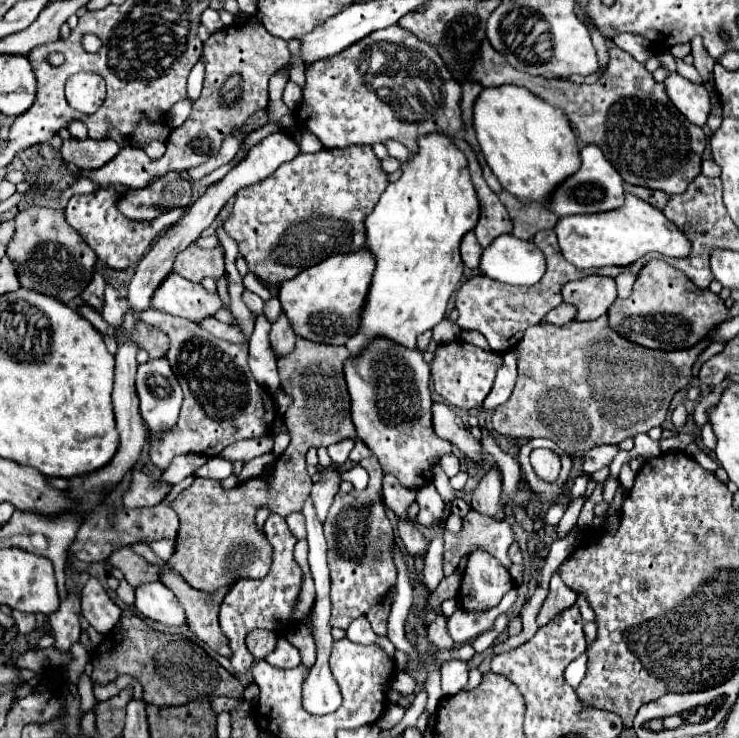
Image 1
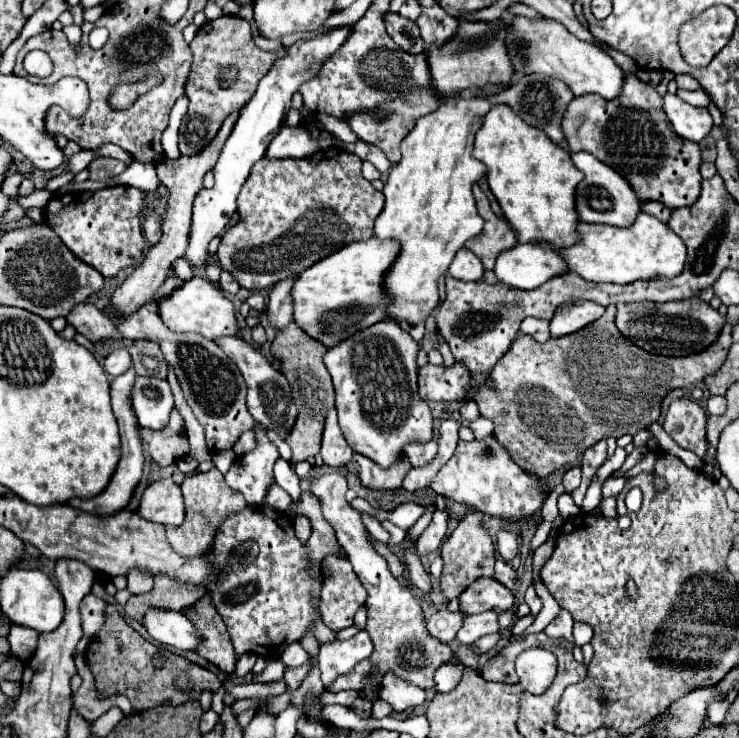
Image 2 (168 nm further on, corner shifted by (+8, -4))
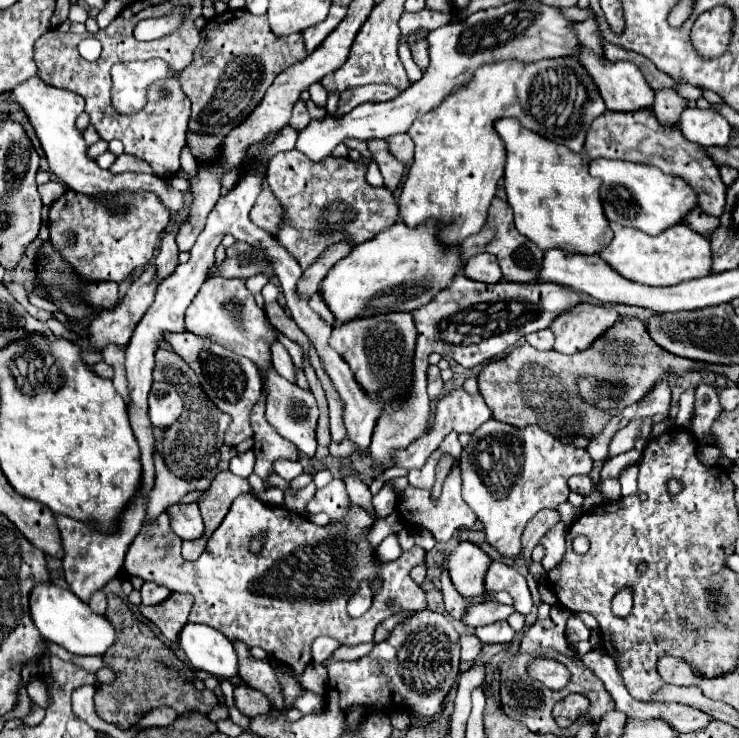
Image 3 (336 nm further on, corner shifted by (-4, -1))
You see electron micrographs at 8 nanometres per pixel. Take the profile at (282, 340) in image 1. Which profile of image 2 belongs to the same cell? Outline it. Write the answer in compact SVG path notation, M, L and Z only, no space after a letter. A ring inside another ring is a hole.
M296 273L296 277L290 277L290 279L276 283L274 289L270 291L266 313L268 313L268 321L272 323L274 329L282 329L292 321L292 295L290 295L290 291L292 291L292 285L296 279L298 279L298 273Z

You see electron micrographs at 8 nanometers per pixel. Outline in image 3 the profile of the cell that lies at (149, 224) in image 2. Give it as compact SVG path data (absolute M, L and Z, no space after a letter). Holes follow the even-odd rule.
M164 234L160 248L158 248L158 256L156 256L156 266L158 266L158 274L162 280L170 276L172 270L178 266L178 250L174 242L174 234Z

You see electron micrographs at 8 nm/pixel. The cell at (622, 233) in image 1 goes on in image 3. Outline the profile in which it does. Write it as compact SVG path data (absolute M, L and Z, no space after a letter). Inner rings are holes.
M610 222L610 228L614 232L614 238L598 254L612 270L632 282L646 286L674 286L684 280L692 280L694 276L710 274L710 242L702 234L688 230L688 226L684 224L670 226L656 236L648 236L636 228L622 226L618 222Z

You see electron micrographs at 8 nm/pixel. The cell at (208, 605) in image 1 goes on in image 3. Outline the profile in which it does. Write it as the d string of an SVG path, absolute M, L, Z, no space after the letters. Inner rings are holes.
M234 640L234 650L238 654L238 676L240 676L240 680L246 682L248 686L254 686L260 692L264 692L266 696L270 696L272 706L284 710L286 708L284 698L282 698L282 692L280 692L280 686L278 686L278 680L272 672L270 662L256 660L250 654L250 648L238 640Z

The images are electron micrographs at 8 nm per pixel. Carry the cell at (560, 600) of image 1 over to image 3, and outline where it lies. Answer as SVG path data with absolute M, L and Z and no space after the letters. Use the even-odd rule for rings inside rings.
M570 616L568 624L566 624L566 636L568 636L568 642L578 644L578 642L582 642L582 640L588 640L588 638L590 638L590 630L582 624L582 620L580 620L580 618Z

